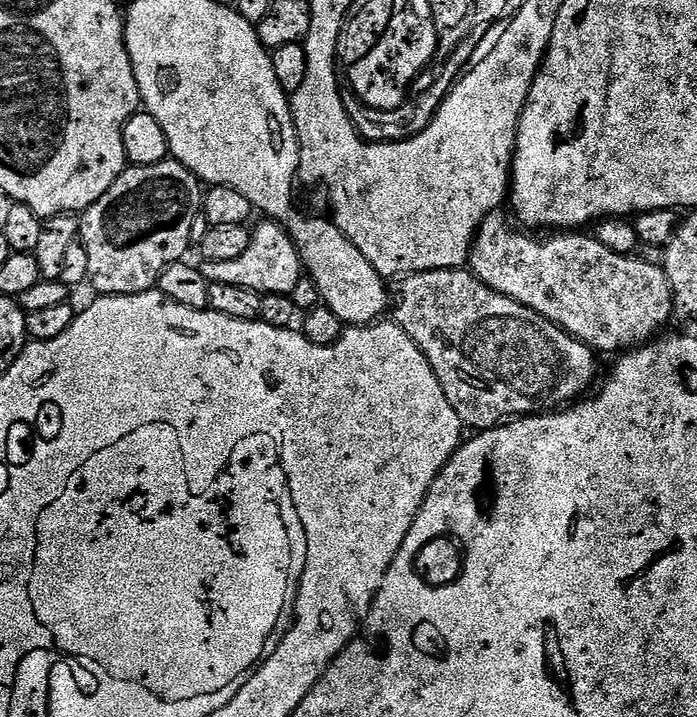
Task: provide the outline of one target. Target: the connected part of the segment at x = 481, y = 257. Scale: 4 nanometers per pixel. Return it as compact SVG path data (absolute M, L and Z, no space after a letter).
M500 210L492 212L482 223L480 223L480 227L476 229L476 239L472 242L472 250L470 253L470 271L472 275L477 276L477 278L479 278L486 286L490 286L490 290L494 290L498 294L502 294L506 298L510 298L514 302L526 306L530 310L542 314L542 318L554 322L561 330L563 330L563 332L570 333L574 339L587 344L589 348L595 350L597 353L616 352L615 354L620 354L625 350L638 348L642 344L657 339L657 337L667 329L664 327L667 326L668 319L673 319L674 316L673 297L671 284L667 280L667 274L664 273L664 269L661 265L650 265L649 263L640 260L635 255L615 253L614 250L607 249L602 242L596 239L595 235L581 234L576 230L564 230L559 234L548 234L545 235L548 236L545 240L539 240L539 238L536 237L539 235L529 234L524 230L515 232L515 230L512 229L513 221L511 219L508 221L502 213L503 211Z

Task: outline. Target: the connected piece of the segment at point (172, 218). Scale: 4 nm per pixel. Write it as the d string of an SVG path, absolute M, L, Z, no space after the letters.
M174 159L163 160L154 166L135 166L125 167L123 174L114 182L114 186L110 186L110 190L106 190L106 194L102 194L102 198L98 198L98 202L94 202L79 217L80 222L80 239L79 243L84 244L84 260L88 263L88 280L92 283L92 288L96 294L100 296L137 296L143 292L153 291L159 285L160 275L172 264L181 263L185 259L184 256L193 247L190 242L190 230L194 230L194 218L198 218L202 214L202 181L191 172L186 166L182 166Z

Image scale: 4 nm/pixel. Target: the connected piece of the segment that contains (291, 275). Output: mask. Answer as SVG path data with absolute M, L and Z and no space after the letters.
M268 218L265 224L255 225L252 241L241 257L234 262L207 262L199 265L200 272L214 284L242 287L248 291L259 293L260 296L286 296L291 294L300 281L302 265L296 244L290 234L275 220Z

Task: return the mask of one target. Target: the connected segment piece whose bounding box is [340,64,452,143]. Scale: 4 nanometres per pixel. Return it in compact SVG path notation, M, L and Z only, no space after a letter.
M429 65L416 76L409 88L408 104L396 108L392 112L379 112L375 108L366 107L359 103L356 94L352 91L351 85L344 84L340 88L343 108L352 120L357 132L368 143L392 143L394 141L408 140L410 137L417 136L429 125L429 122L436 115L436 110L445 99L452 85L442 69L436 68L437 65Z

